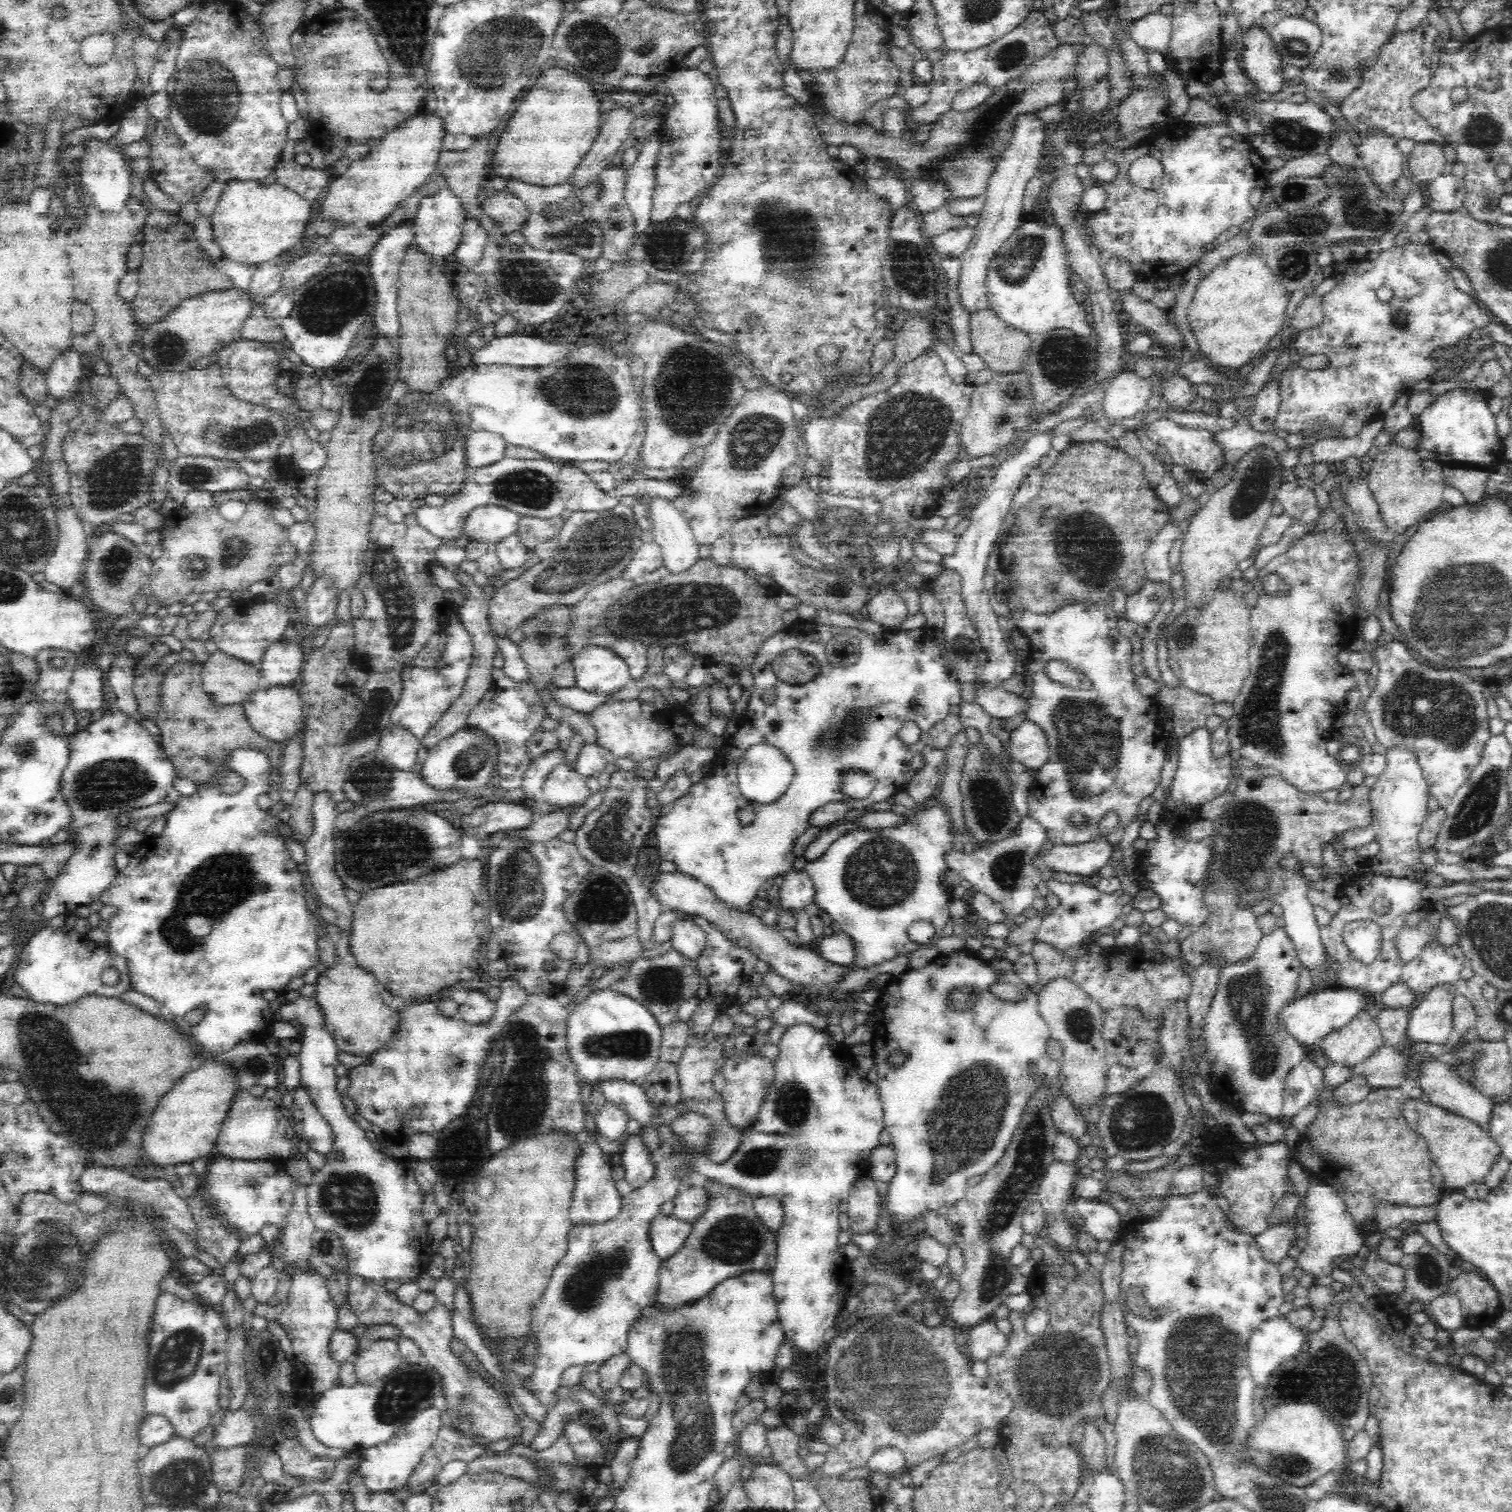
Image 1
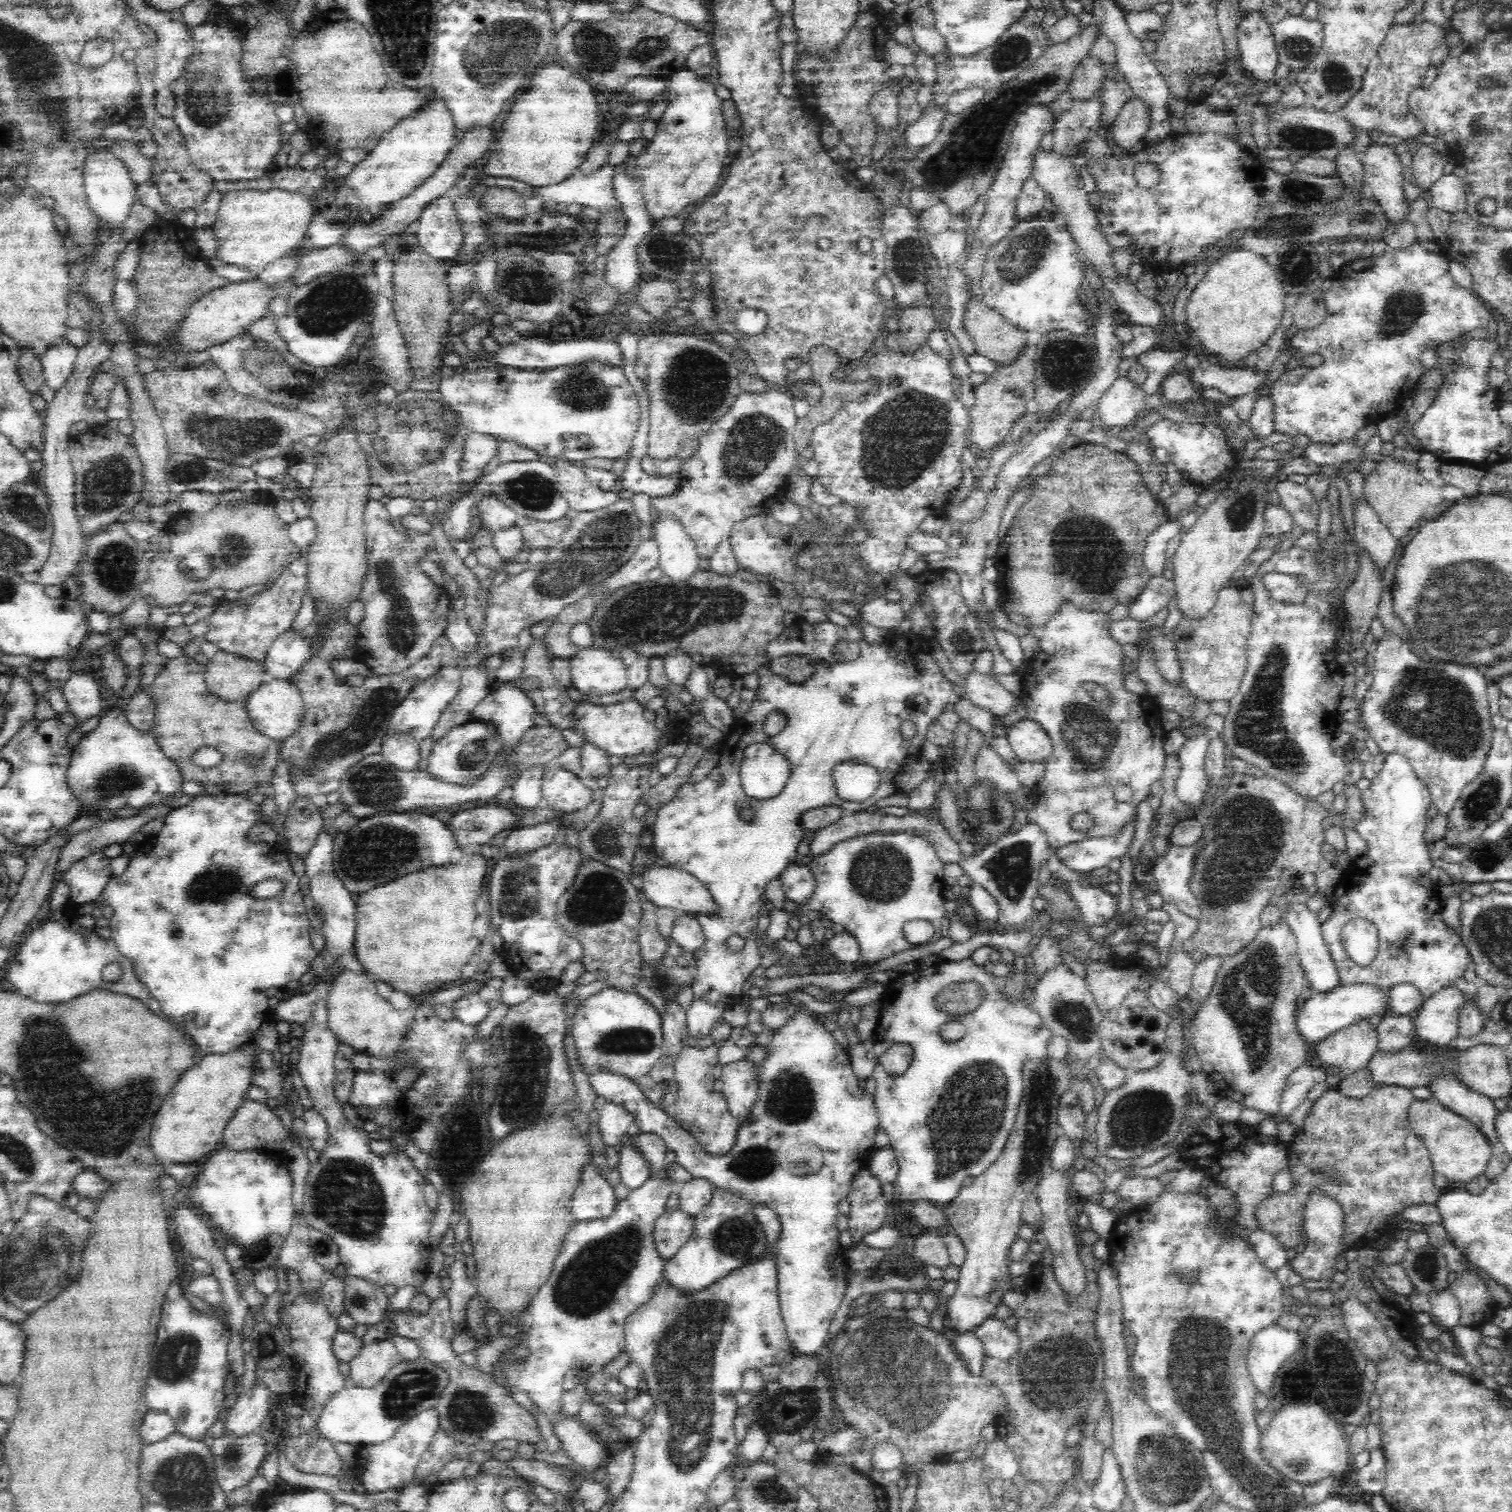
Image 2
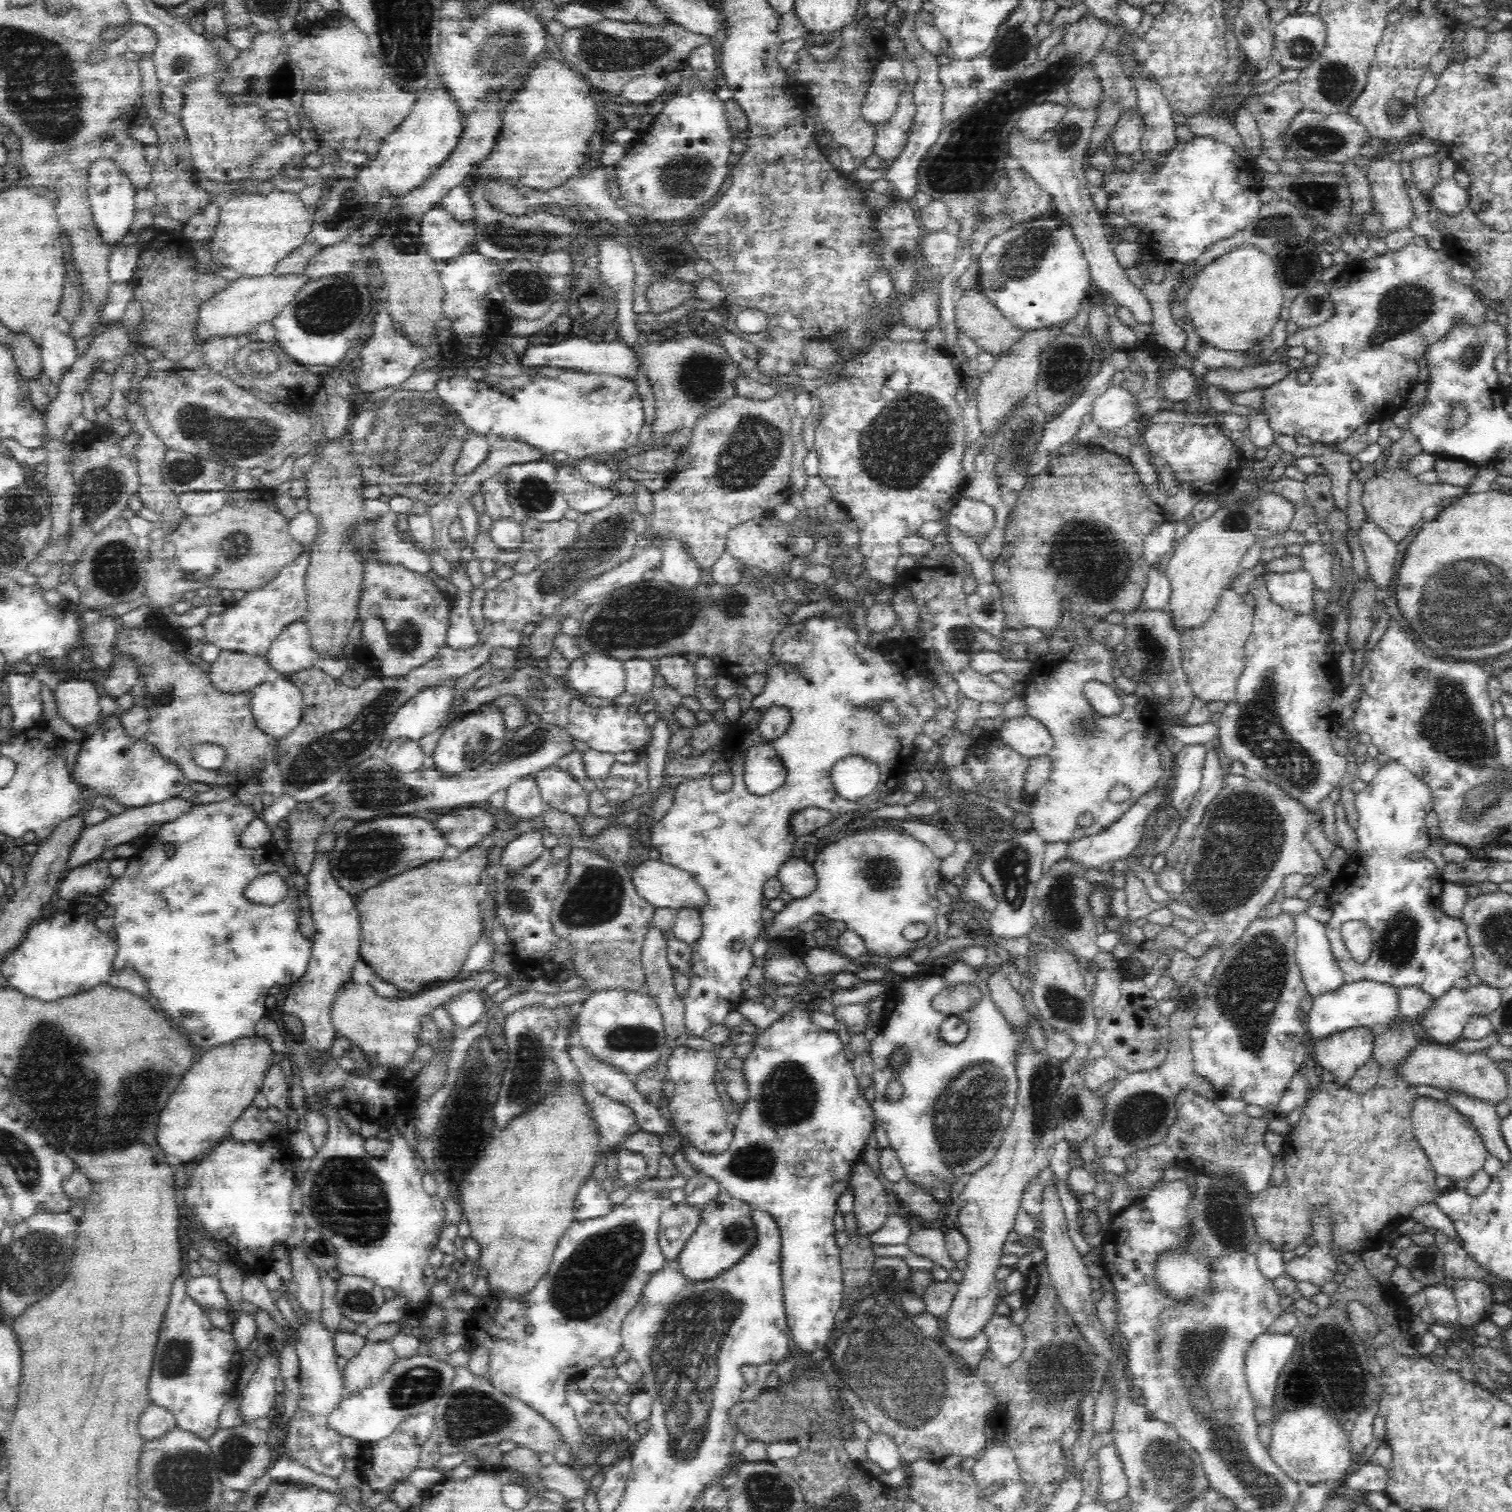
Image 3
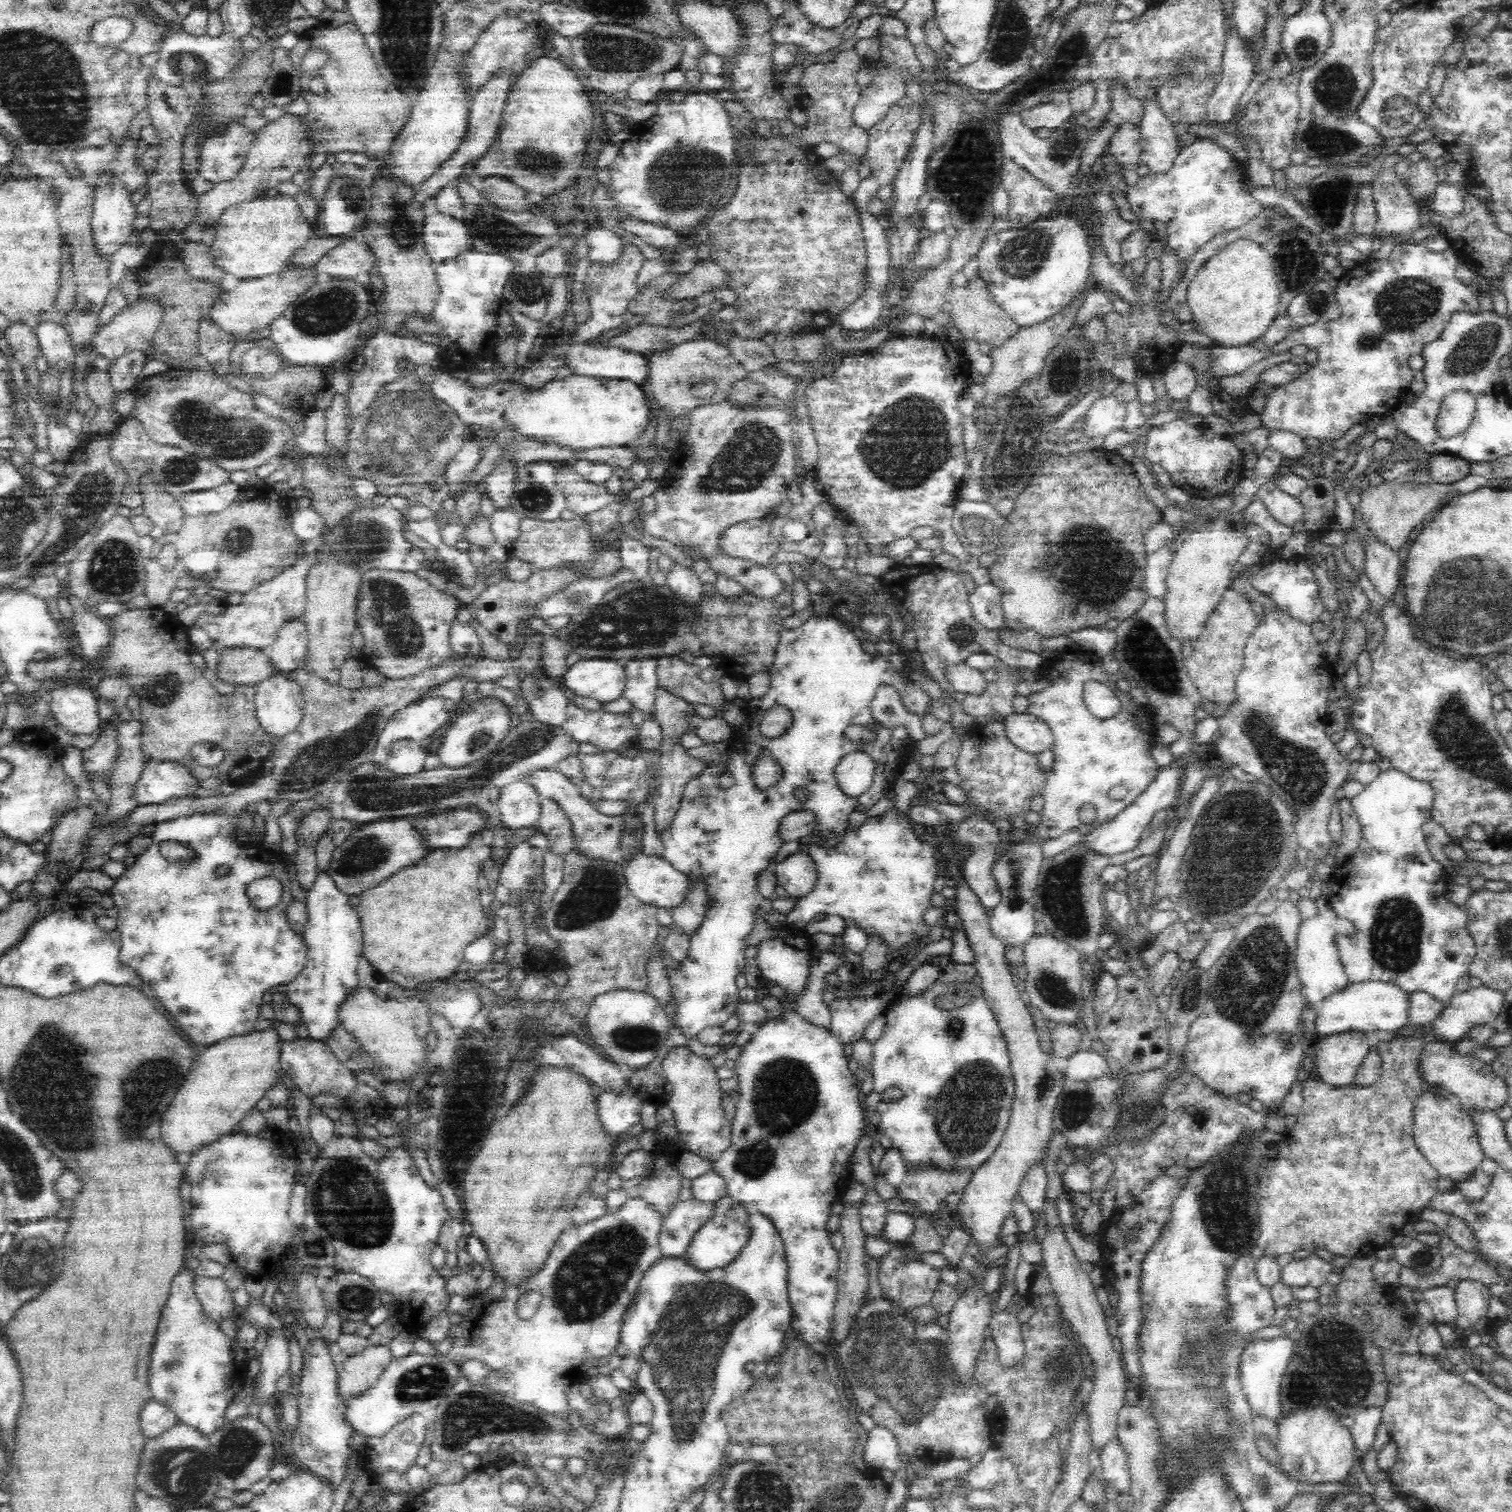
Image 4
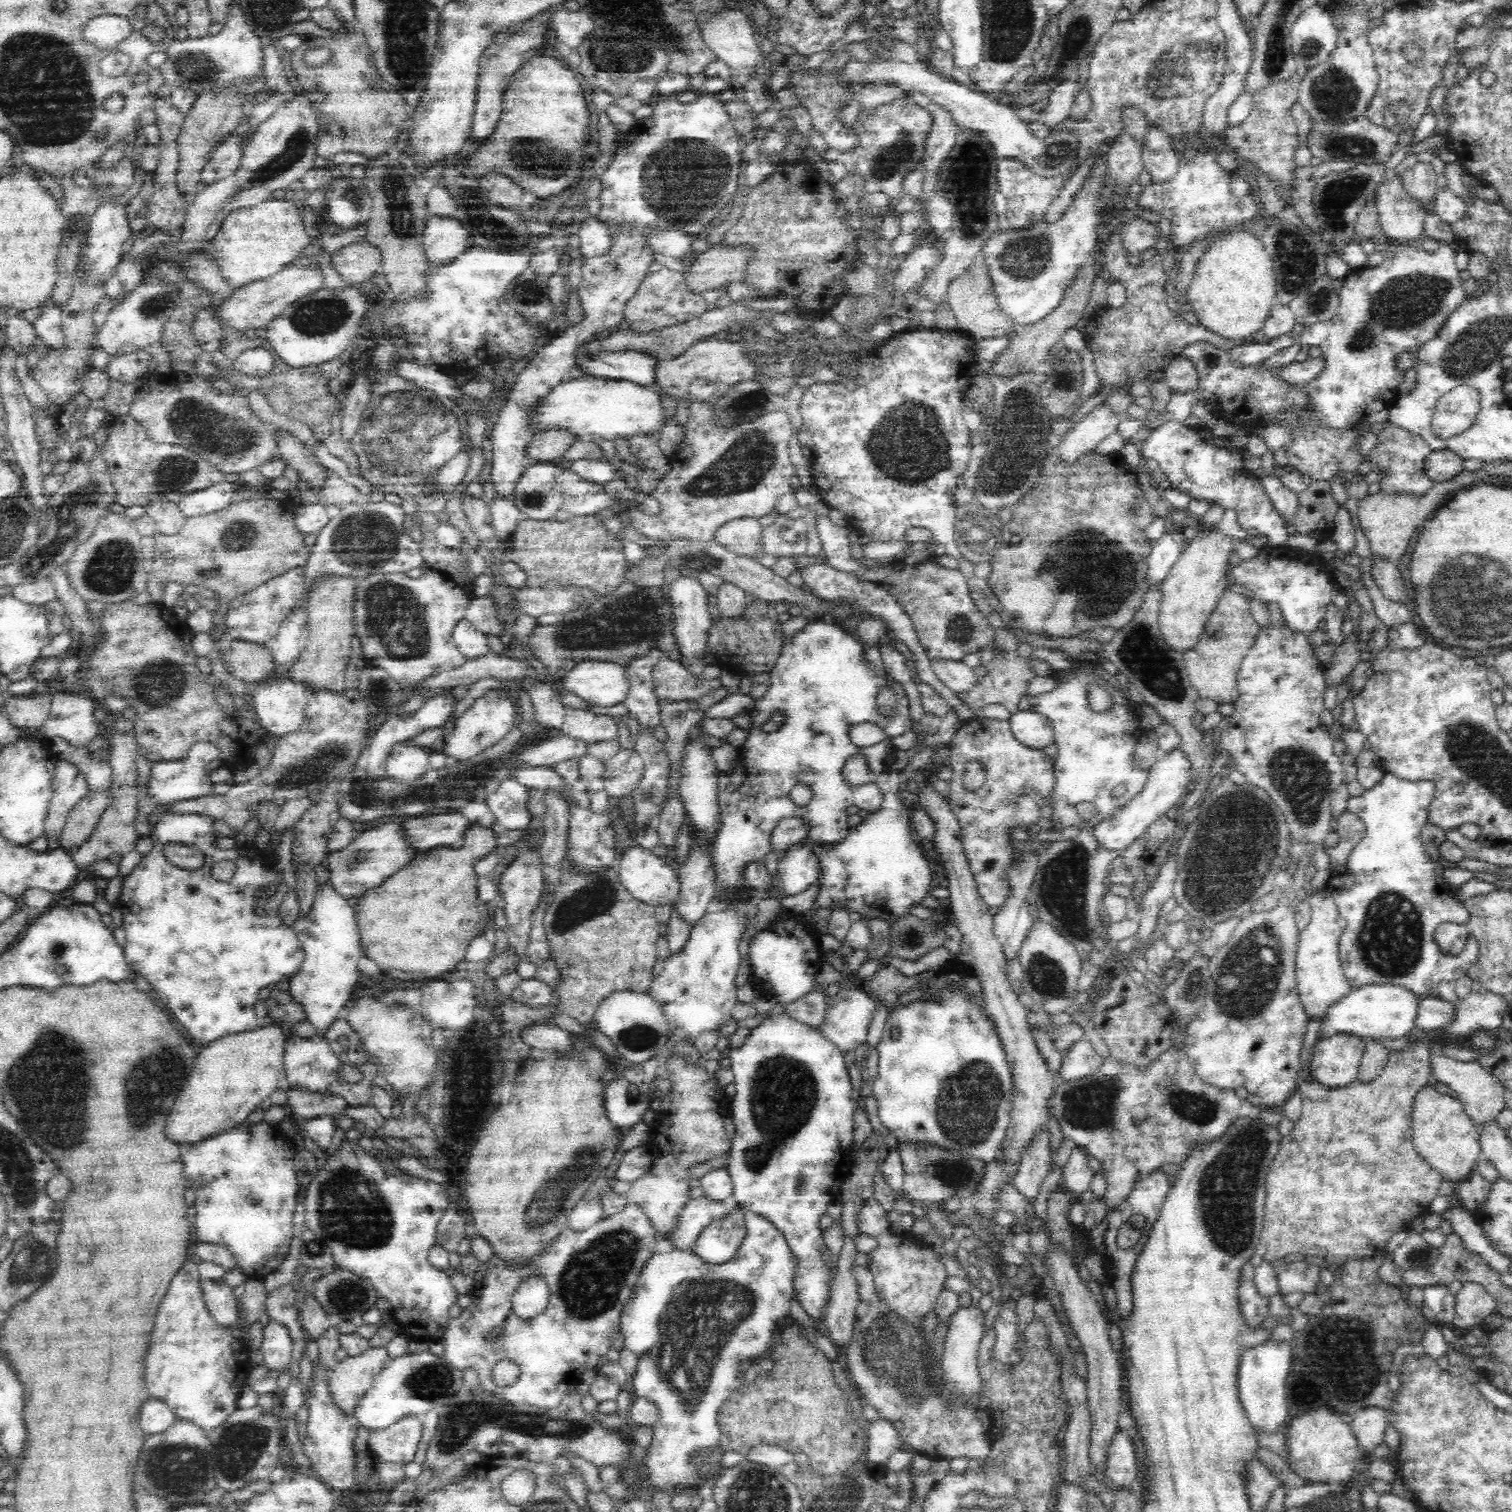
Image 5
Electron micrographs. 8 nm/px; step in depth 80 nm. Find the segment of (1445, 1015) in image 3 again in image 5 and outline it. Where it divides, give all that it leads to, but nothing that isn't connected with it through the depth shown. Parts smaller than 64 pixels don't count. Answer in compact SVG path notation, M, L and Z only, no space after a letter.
M1471 992L1470 996L1456 1001L1457 1011L1453 1023L1447 1028L1456 1036L1472 1032L1496 1032L1503 1027L1507 1002L1502 996L1490 992Z

